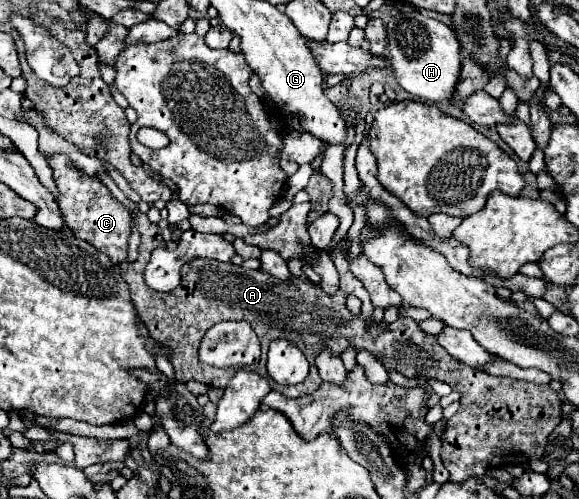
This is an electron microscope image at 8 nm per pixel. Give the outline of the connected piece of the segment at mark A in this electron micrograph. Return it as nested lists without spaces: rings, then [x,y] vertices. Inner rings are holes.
[[[145,213],[137,217],[137,229],[141,231],[139,259],[135,263],[121,263],[119,271],[123,281],[129,287],[131,301],[135,305],[137,315],[147,325],[151,337],[169,347],[169,363],[173,365],[175,377],[181,383],[189,379],[201,381],[209,387],[225,389],[235,369],[215,369],[207,367],[197,359],[197,349],[203,341],[203,335],[219,321],[247,321],[255,327],[263,343],[263,359],[255,367],[255,371],[267,377],[267,347],[269,339],[285,337],[295,343],[301,351],[305,351],[307,361],[311,363],[311,371],[307,381],[299,385],[277,385],[271,383],[271,389],[283,393],[289,399],[311,395],[319,385],[319,373],[315,371],[315,355],[329,345],[335,355],[341,355],[347,347],[367,349],[377,359],[383,361],[387,369],[397,369],[405,377],[423,377],[439,379],[449,383],[453,391],[461,393],[459,411],[447,421],[445,443],[441,447],[441,459],[447,471],[451,473],[451,481],[461,483],[471,477],[483,477],[491,467],[499,465],[525,465],[543,457],[547,449],[547,435],[561,423],[561,399],[549,385],[539,383],[523,383],[509,377],[493,377],[477,371],[473,367],[465,367],[443,347],[439,347],[435,335],[427,335],[419,329],[419,323],[413,319],[397,319],[391,325],[383,323],[363,323],[361,317],[353,317],[345,307],[347,297],[343,291],[337,295],[327,295],[319,285],[311,281],[301,281],[297,277],[291,283],[275,283],[271,275],[265,271],[249,271],[241,265],[231,263],[215,263],[209,259],[193,259],[185,263],[181,269],[181,283],[175,291],[155,293],[145,285],[143,271],[151,259],[151,251],[157,247],[165,247],[165,241],[159,233],[159,227],[147,219]]]

